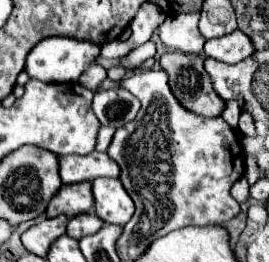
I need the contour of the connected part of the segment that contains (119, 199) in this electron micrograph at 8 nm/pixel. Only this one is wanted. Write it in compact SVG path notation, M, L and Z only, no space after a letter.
M109 177L95 179L93 195L95 195L95 215L105 223L125 225L131 219L135 205L119 179Z

